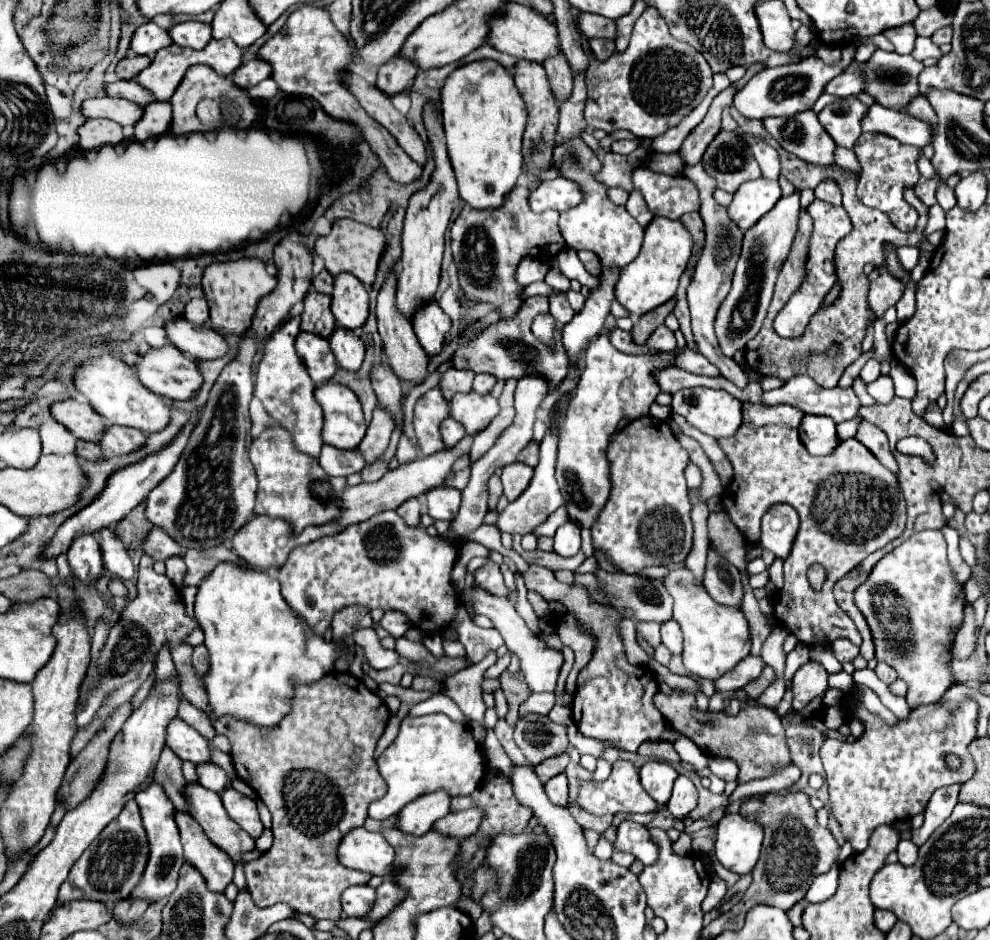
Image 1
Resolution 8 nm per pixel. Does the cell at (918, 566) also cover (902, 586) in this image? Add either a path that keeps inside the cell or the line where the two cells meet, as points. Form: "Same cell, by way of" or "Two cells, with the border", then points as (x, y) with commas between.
Same cell, by way of (906, 574)

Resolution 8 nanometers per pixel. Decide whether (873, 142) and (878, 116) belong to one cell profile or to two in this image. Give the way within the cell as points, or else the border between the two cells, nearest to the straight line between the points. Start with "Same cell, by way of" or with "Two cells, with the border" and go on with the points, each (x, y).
Two cells, with the border (863, 132), (885, 133), (897, 139), (900, 143), (922, 148)

